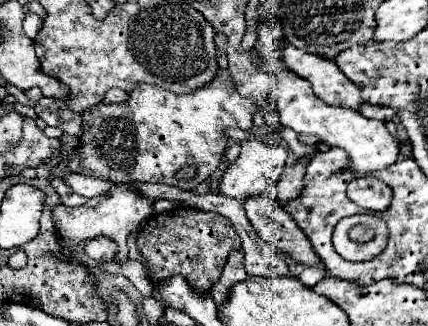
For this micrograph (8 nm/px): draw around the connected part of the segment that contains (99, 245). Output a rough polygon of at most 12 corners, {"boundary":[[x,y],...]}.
{"boundary":[[91,239],[85,253],[99,261],[115,261],[117,243]]}

